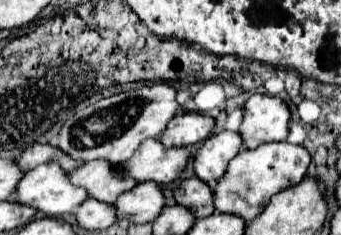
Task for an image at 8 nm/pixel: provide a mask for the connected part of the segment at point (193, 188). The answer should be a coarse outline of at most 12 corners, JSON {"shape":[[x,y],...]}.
{"shape":[[195,176],[175,190],[195,218],[215,212],[211,186]]}

